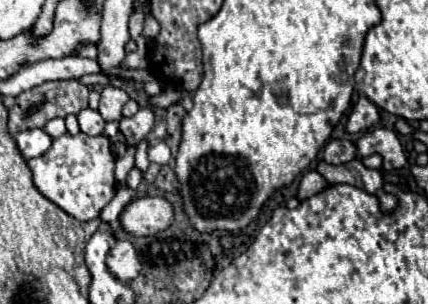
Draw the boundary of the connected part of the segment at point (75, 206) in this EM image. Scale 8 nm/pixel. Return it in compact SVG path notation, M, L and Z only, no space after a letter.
M65 132L61 138L53 140L51 148L33 160L27 160L27 166L33 174L35 188L53 204L57 204L61 210L65 210L69 216L89 222L99 216L105 204L111 202L111 198L117 192L113 168L115 158L109 150L107 136L87 136L83 132L69 134Z

